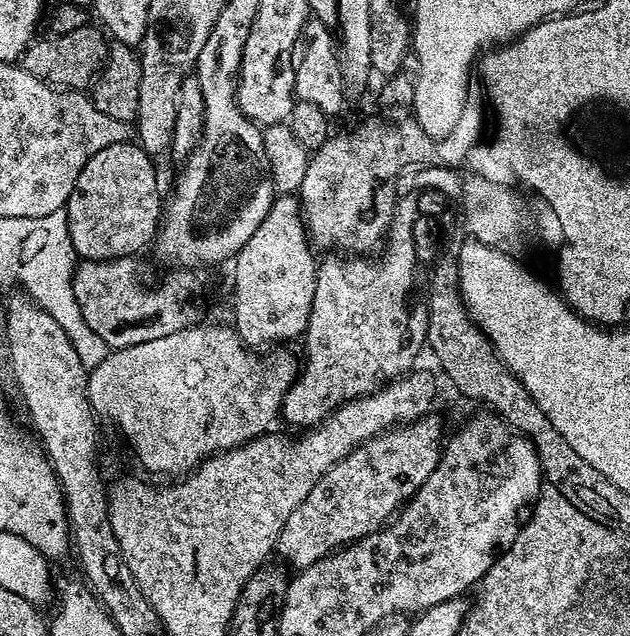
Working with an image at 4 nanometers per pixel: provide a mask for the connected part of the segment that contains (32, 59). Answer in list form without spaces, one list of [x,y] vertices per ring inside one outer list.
[[[91,23],[77,28],[76,31],[68,31],[67,34],[60,34],[58,36],[54,35],[49,39],[51,41],[35,40],[27,47],[25,53],[20,58],[22,68],[34,74],[36,79],[46,82],[47,85],[53,85],[67,91],[85,90],[95,80],[106,62],[108,50],[107,34],[97,24]]]

